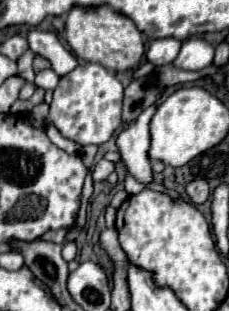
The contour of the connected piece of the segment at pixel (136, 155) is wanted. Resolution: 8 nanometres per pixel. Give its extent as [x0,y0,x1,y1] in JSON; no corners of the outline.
[118,105,154,183]

